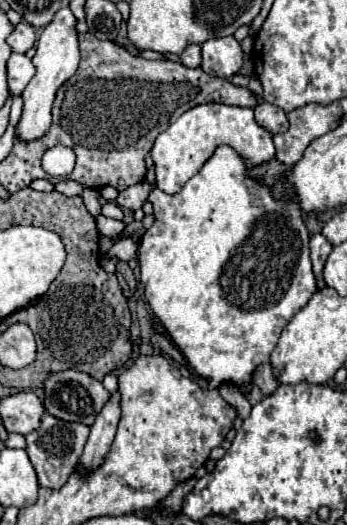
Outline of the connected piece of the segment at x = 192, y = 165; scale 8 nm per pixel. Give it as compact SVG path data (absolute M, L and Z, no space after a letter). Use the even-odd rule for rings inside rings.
M210 102L210 104L200 104L200 106L194 106L190 110L186 110L174 124L170 124L154 142L154 148L152 148L152 160L154 160L154 168L156 168L156 186L166 192L166 194L176 194L182 190L182 186L204 166L204 162L214 154L214 150L218 146L230 146L234 148L246 162L248 168L252 166L260 166L260 164L266 164L274 158L274 144L272 144L272 134L268 130L264 130L262 126L256 124L254 120L254 112L252 108L240 108L240 106L228 106L228 104L216 104L216 102Z

